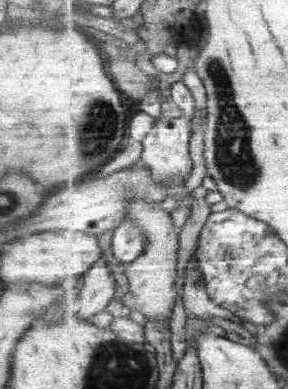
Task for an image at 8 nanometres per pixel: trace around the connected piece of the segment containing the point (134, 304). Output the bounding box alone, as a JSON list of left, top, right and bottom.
[121,198,180,319]

